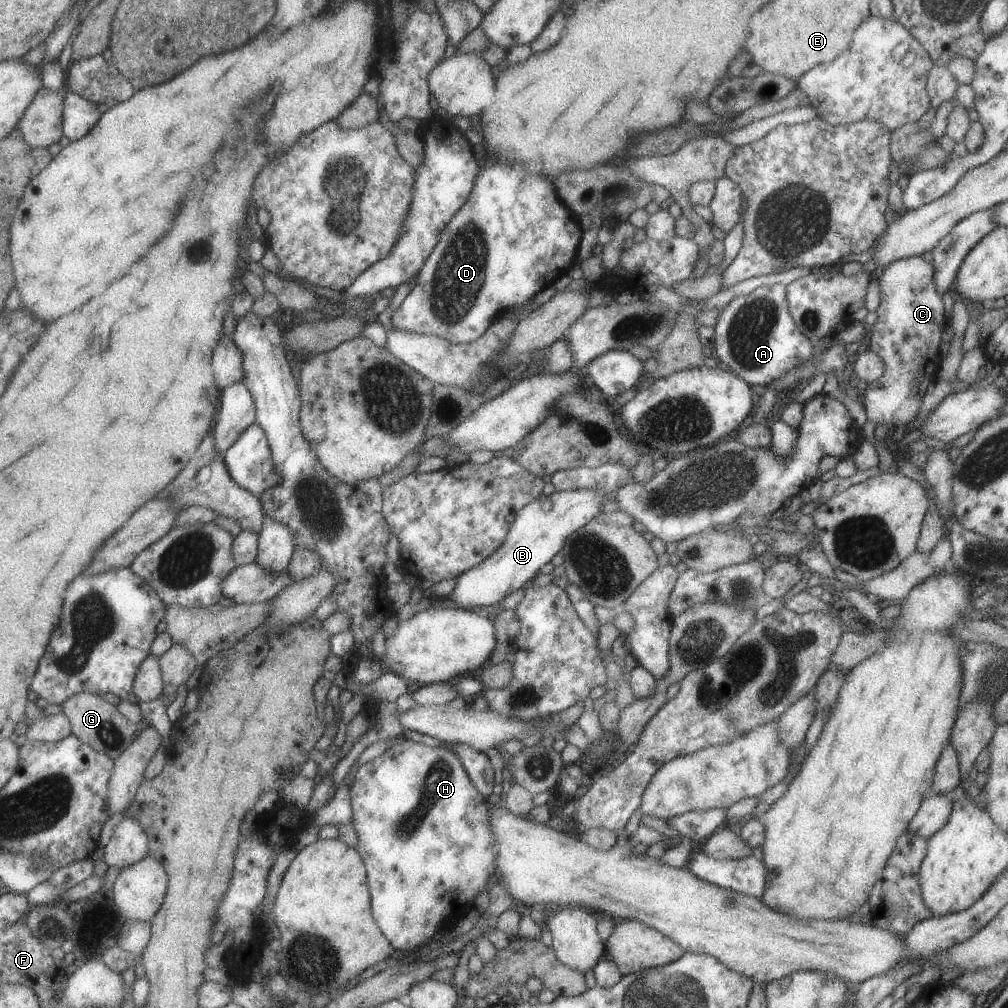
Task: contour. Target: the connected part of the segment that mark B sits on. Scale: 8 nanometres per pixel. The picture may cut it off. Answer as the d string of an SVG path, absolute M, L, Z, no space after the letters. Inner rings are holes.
M583 488L554 491L550 496L542 495L537 500L531 500L517 512L499 548L495 548L493 554L471 570L457 576L455 587L445 600L451 600L459 609L467 611L475 607L496 606L512 591L525 588L536 578L539 569L560 553L565 540L575 530L579 530L589 520L594 519L595 514L602 512L601 504L609 498L612 495L608 497L601 490ZM547 504L549 508L545 510Z

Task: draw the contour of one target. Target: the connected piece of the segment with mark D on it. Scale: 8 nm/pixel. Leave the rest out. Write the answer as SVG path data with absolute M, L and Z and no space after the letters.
M505 164L485 166L485 168L479 170L479 174L477 174L477 178L474 180L473 188L465 204L449 219L445 228L440 232L437 244L423 263L422 269L418 272L415 287L405 296L398 309L391 314L392 328L413 332L413 334L437 336L452 344L474 342L483 335L483 332L485 332L493 320L501 317L509 309L511 310L531 301L533 295L541 288L545 288L545 286L551 285L557 278L565 276L569 266L579 262L577 252L582 234L583 230L578 218L563 204L563 201L555 192L554 186L551 186L551 182L547 178L541 178L541 176L535 176L535 174L527 174L527 172L521 170L519 164L515 164L511 168L505 166Z

